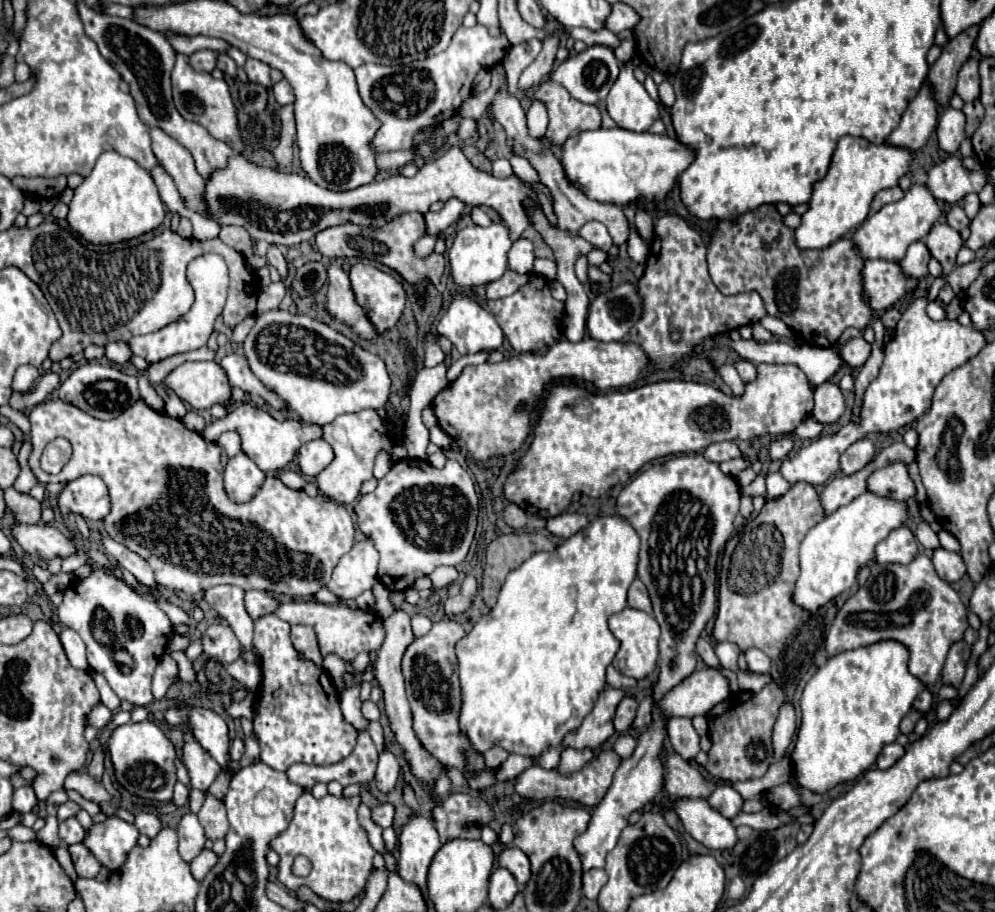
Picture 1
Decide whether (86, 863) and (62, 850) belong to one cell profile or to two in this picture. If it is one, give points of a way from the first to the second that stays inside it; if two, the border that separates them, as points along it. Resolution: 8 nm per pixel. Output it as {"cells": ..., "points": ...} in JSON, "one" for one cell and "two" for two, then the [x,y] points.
{"cells":"two","points":[[69,845],[68,850],[70,851],[70,856],[74,868],[76,869],[76,872],[78,873],[79,877]]}

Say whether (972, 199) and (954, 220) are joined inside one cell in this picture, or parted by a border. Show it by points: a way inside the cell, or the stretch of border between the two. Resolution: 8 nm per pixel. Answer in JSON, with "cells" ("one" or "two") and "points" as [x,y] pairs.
{"cells":"two","points":[[961,204],[963,209],[966,211],[966,216],[968,216],[968,218],[971,221]]}

